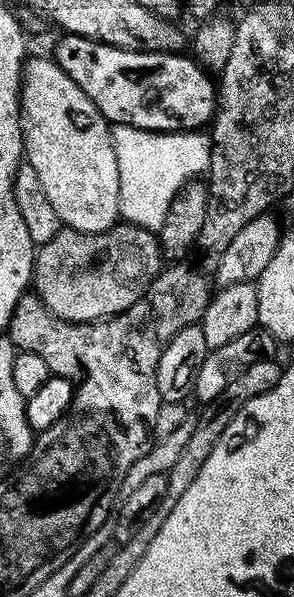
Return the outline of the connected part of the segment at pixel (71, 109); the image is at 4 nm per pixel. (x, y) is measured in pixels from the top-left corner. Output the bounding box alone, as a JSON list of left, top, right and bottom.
[21,58,119,233]

